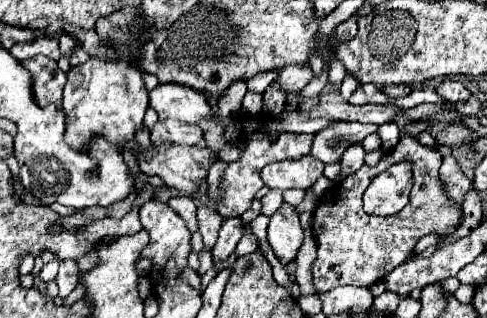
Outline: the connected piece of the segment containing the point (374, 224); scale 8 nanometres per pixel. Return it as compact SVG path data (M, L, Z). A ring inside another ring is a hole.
M402 139L400 145L386 153L386 157L376 165L364 165L360 171L350 175L342 183L334 183L320 199L314 211L314 225L312 231L318 243L318 257L312 263L312 281L316 293L330 291L340 285L354 285L354 287L370 287L384 275L388 275L394 267L404 263L410 255L414 245L420 237L436 233L438 237L446 239L452 235L464 221L462 207L454 203L446 191L444 183L438 175L442 165L442 157L436 151L420 145L416 139ZM398 159L410 159L414 165L414 185L410 191L410 203L392 217L376 217L362 211L362 195L370 185L372 177L388 169L390 165L398 163Z

